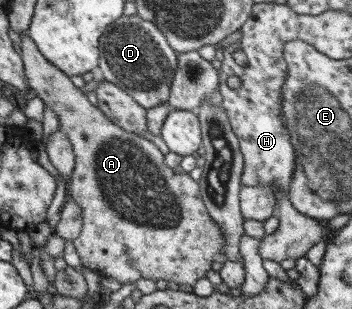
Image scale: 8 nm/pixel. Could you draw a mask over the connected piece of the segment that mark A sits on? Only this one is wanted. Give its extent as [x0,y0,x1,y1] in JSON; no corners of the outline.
[19,32,225,290]

